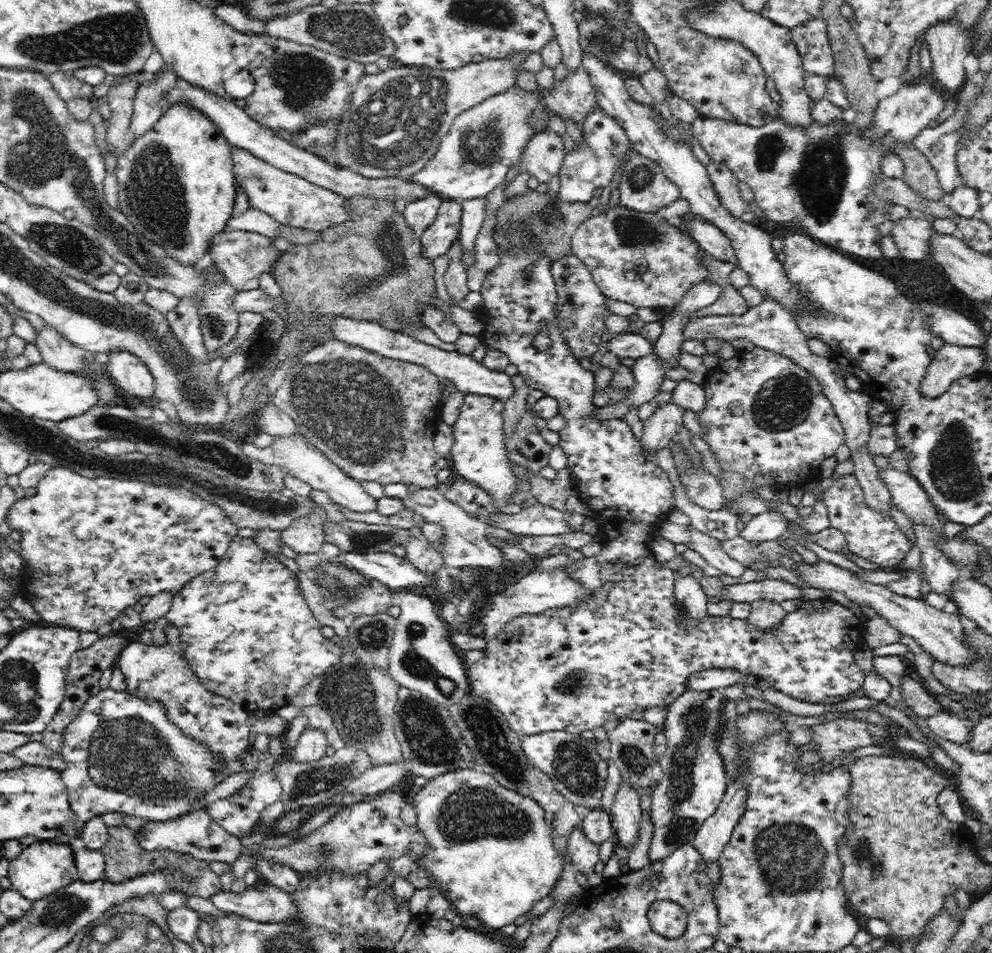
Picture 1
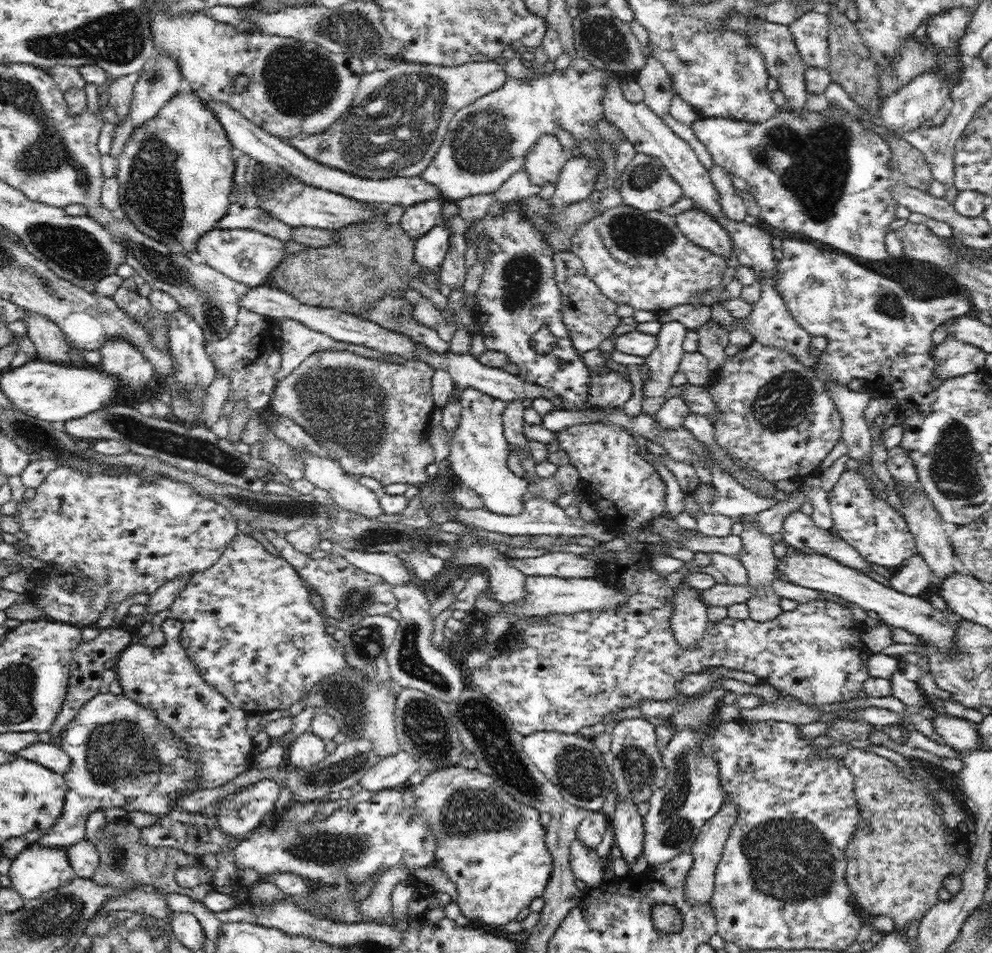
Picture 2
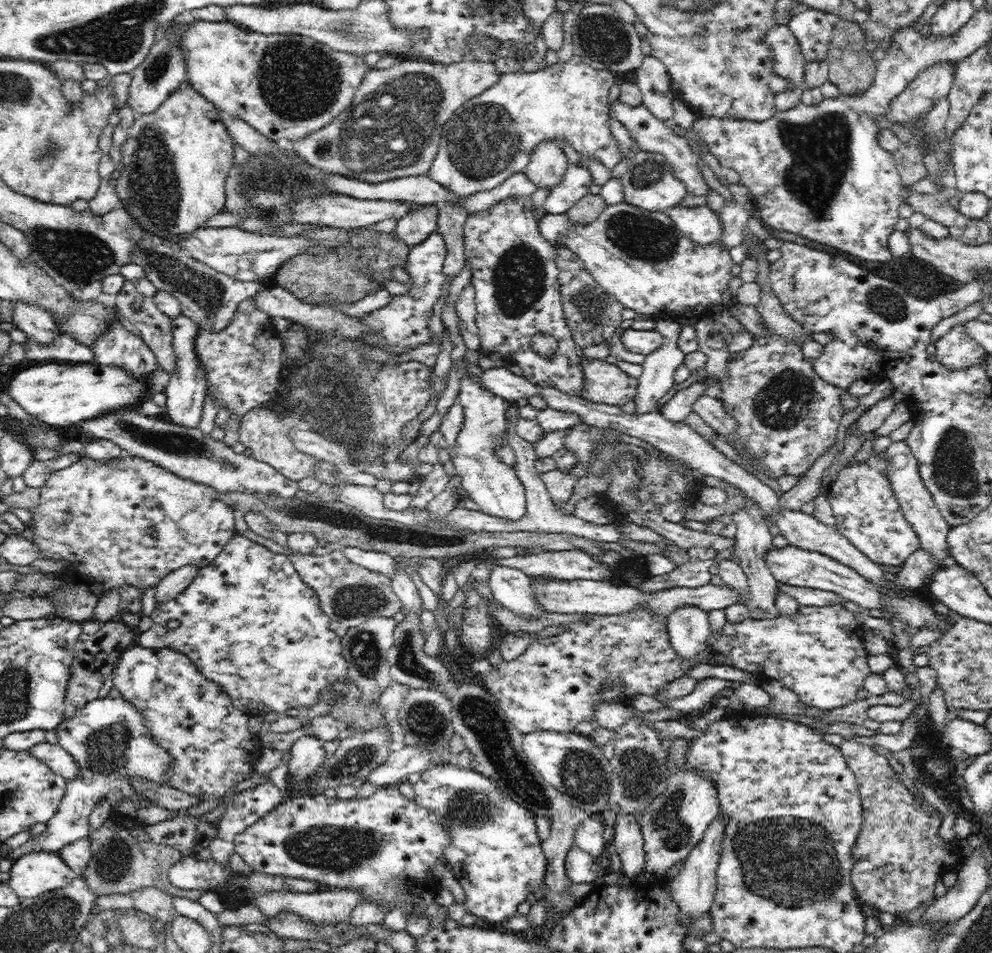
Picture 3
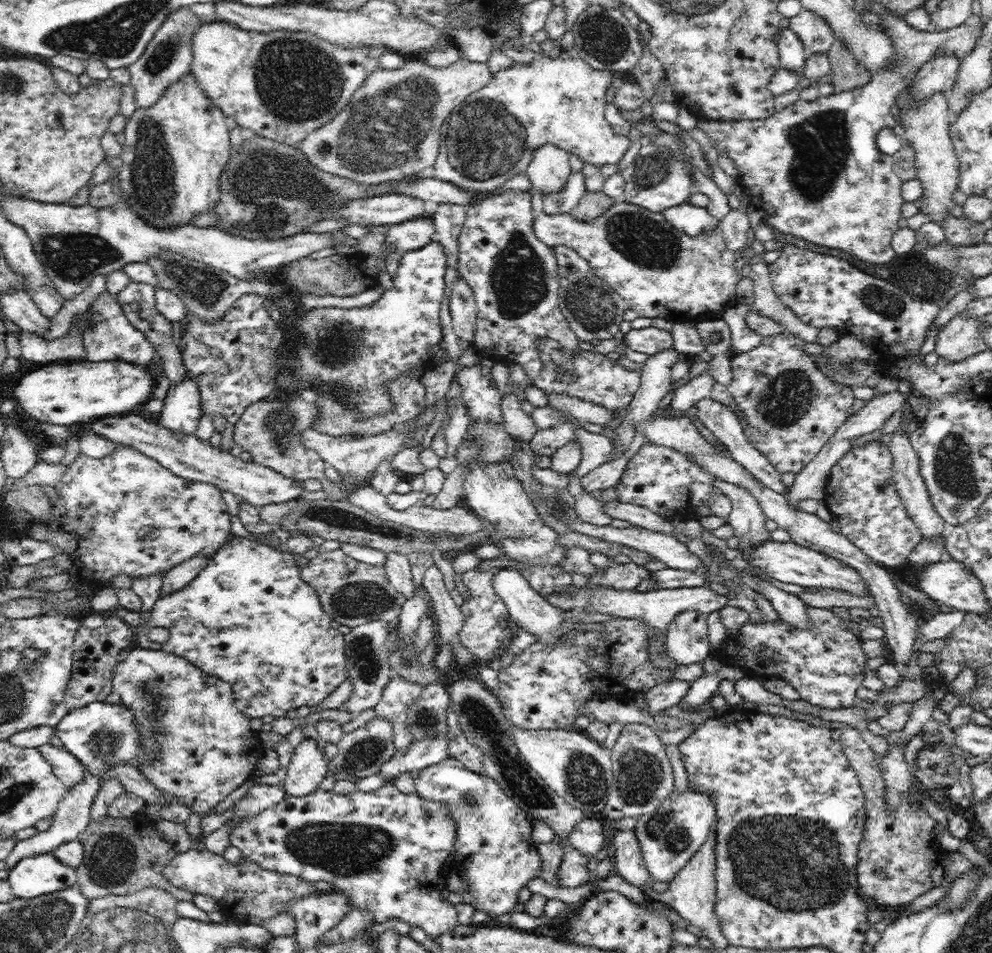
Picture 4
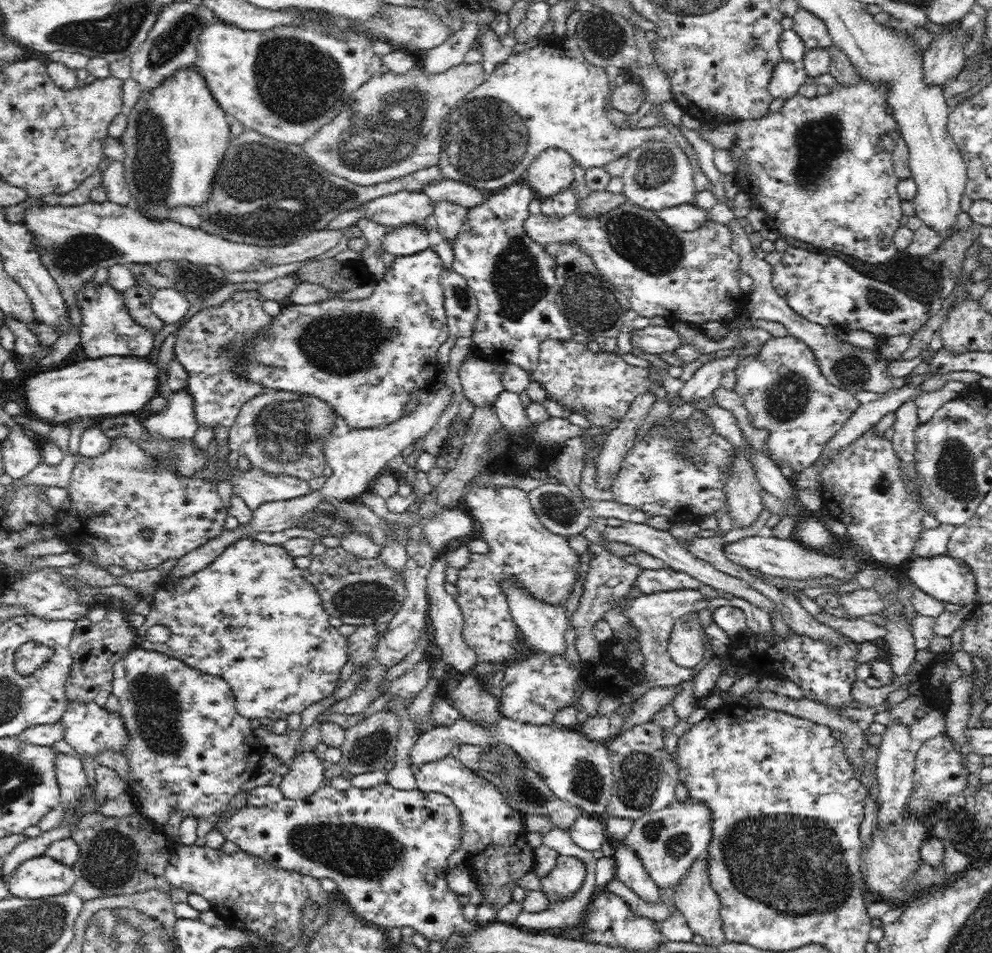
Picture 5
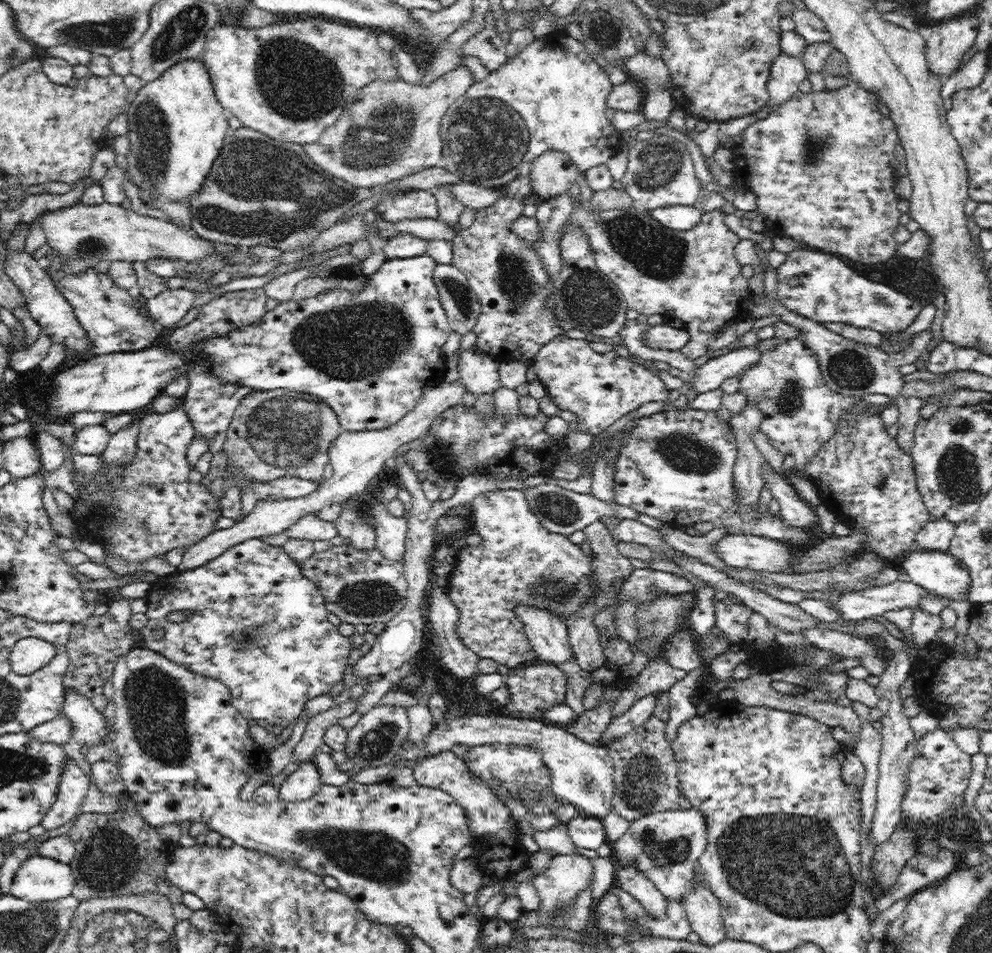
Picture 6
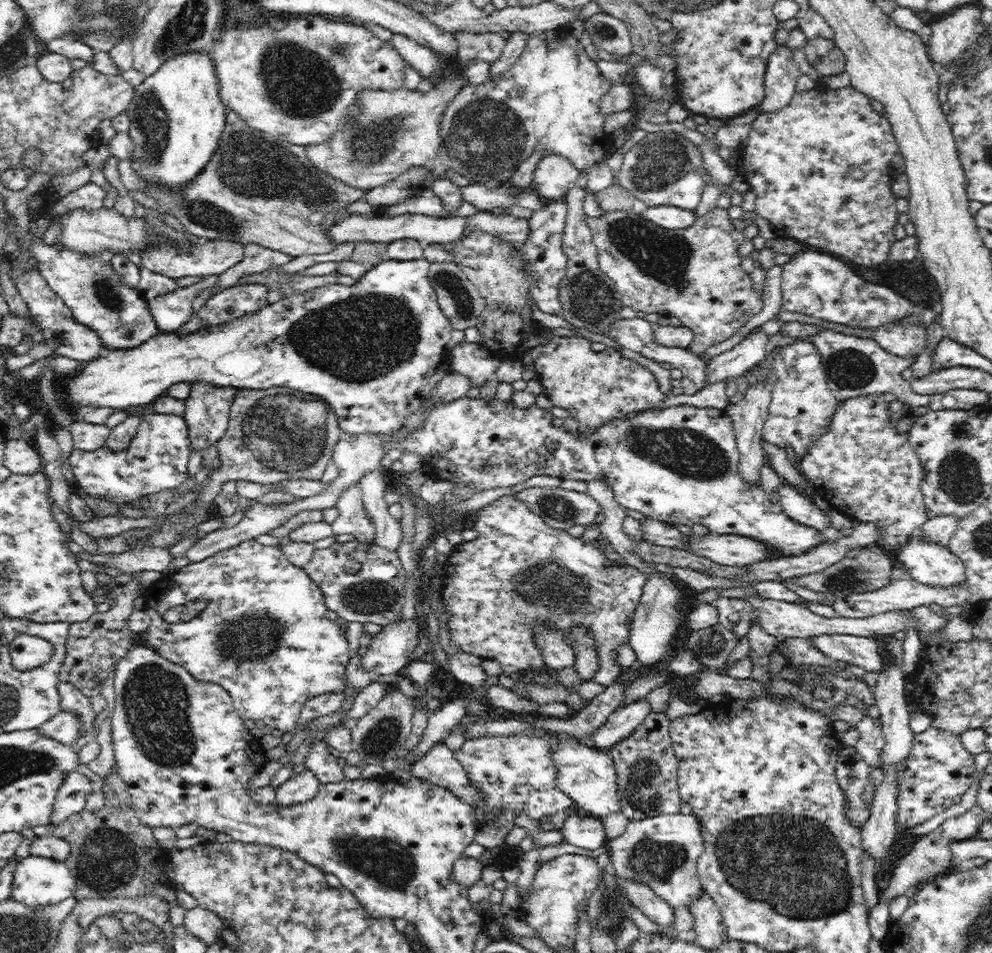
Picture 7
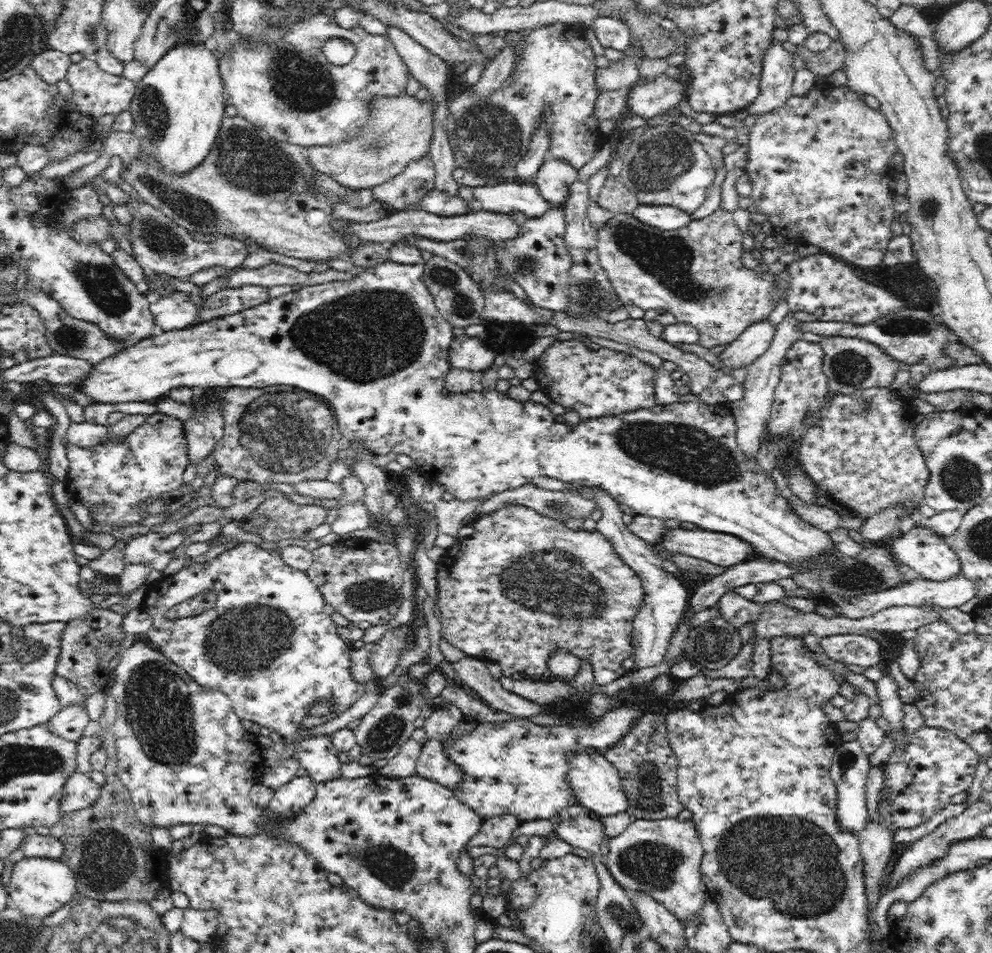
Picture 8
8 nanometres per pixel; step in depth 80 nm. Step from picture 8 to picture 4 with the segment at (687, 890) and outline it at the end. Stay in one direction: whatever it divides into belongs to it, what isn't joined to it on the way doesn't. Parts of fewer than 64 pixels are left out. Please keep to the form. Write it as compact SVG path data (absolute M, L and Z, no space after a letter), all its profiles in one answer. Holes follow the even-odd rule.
M688 786L684 793L673 789L654 813L637 820L635 837L640 843L645 865L651 876L660 882L670 882L684 868L702 844L708 840L711 825L716 819L716 807L710 796Z

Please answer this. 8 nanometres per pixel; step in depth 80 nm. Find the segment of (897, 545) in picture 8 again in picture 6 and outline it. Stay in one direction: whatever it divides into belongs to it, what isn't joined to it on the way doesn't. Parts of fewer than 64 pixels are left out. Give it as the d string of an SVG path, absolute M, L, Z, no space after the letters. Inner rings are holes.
M912 550L902 568L910 580L940 599L963 600L970 590L970 570L949 552Z

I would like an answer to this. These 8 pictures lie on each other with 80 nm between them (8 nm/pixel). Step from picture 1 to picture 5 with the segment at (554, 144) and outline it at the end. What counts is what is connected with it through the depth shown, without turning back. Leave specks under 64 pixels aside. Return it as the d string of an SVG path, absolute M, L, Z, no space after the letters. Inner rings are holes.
M546 148L534 158L526 172L526 182L540 198L550 197L575 183L573 156L565 150Z

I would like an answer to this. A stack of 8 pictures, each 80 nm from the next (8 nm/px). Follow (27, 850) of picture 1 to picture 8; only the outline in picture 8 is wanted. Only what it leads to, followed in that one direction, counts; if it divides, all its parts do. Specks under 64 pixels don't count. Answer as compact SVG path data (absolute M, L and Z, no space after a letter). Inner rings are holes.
M46 857L26 858L18 861L11 872L11 881L7 892L9 899L19 907L24 916L46 918L69 903L76 892L74 873L60 860Z

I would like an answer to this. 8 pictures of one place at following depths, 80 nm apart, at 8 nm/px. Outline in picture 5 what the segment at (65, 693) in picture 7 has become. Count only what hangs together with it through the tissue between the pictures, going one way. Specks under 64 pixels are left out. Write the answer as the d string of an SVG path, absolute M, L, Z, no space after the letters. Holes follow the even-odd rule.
M76 700L70 701L60 720L64 725L63 740L70 744L80 757L90 755L93 758L103 750L123 753L123 748L128 744L129 736L119 711L115 713L110 711L96 705L94 701L87 703L78 703Z

